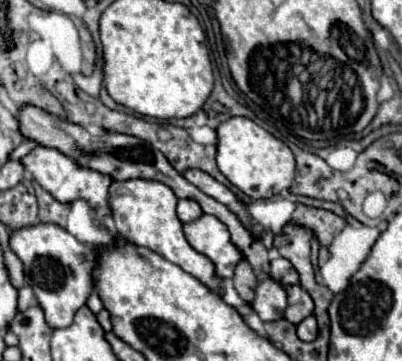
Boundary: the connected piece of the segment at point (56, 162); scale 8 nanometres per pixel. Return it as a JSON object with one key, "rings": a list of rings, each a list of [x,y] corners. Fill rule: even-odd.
{"rings":[[[45,146],[33,148],[21,162],[23,162],[25,170],[31,172],[31,176],[33,176],[55,200],[59,200],[61,204],[71,204],[71,202],[75,202],[75,200],[79,200],[79,198],[87,200],[89,206],[91,206],[91,208],[95,210],[95,214],[97,214],[95,220],[93,220],[93,224],[95,224],[97,228],[105,230],[103,220],[105,220],[107,216],[111,216],[111,206],[109,206],[109,186],[111,186],[111,182],[113,182],[111,176],[99,174],[99,172],[95,172],[95,170],[81,168],[81,166],[77,166],[77,162],[75,162],[73,158],[61,154],[61,152],[55,150],[55,148],[45,148]]]}

